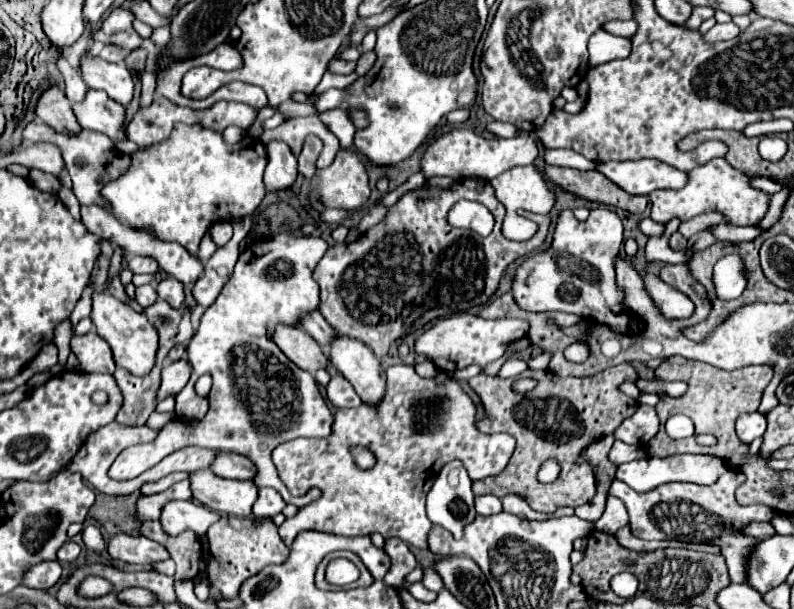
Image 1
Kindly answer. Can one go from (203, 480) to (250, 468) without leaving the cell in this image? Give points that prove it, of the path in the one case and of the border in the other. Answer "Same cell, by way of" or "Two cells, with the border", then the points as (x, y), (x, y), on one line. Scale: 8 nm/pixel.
Two cells, with the border (210, 468), (216, 475), (219, 475), (224, 479), (254, 480)

